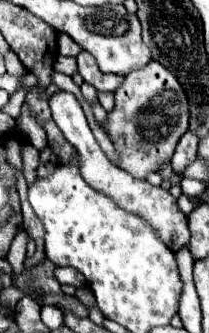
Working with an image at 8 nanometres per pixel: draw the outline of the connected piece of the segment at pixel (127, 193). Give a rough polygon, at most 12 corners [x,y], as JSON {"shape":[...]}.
{"shape":[[72,93],[50,97],[80,175],[178,253],[188,219],[170,191],[118,169]]}

